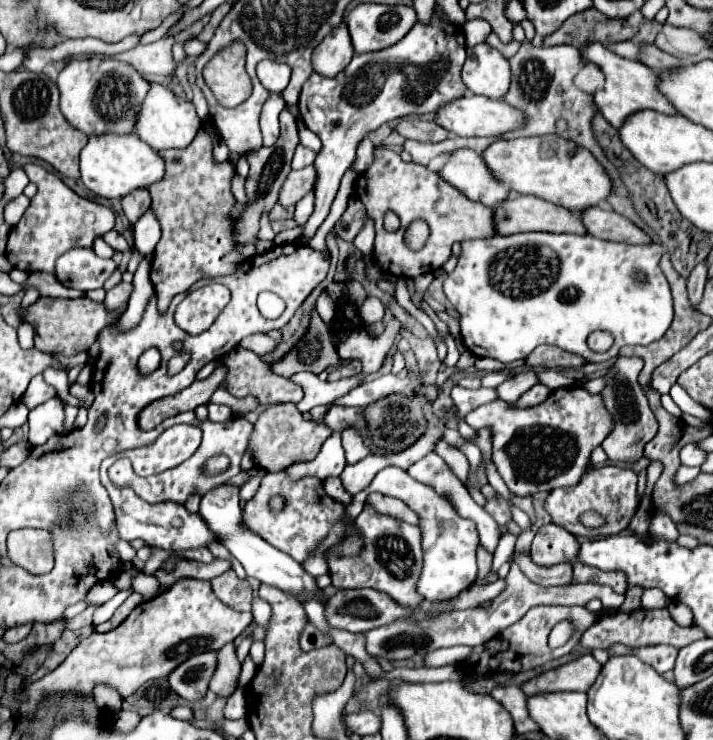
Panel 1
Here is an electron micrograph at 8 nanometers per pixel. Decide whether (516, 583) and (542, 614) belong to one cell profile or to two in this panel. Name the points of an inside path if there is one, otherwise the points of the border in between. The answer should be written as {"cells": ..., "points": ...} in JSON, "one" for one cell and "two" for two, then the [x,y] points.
{"cells":"two","points":[[473,648],[483,646],[495,637],[498,637],[507,627],[519,621],[531,607],[536,607],[537,605],[585,606]]}

